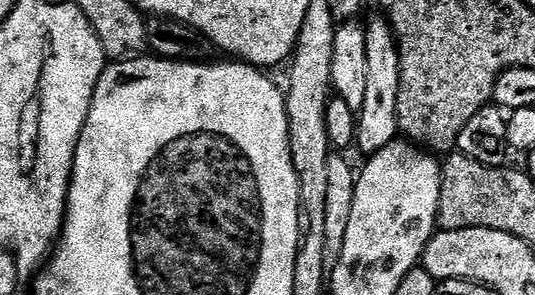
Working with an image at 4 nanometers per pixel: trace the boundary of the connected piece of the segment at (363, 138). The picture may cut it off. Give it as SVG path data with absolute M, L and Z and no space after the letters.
M388 20L373 21L364 26L367 39L367 92L363 94L363 107L357 123L356 148L361 148L365 155L378 153L383 147L398 138L397 128L397 104L399 103L399 71L401 70L401 50L398 38L393 35L393 28Z

